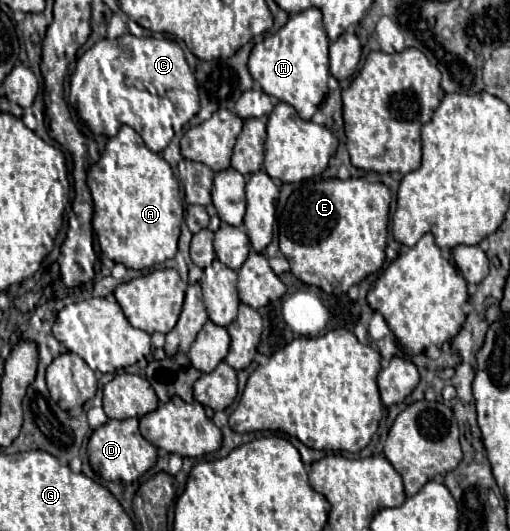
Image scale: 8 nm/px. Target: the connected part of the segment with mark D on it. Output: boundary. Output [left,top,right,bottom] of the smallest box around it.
[87,418,157,482]

